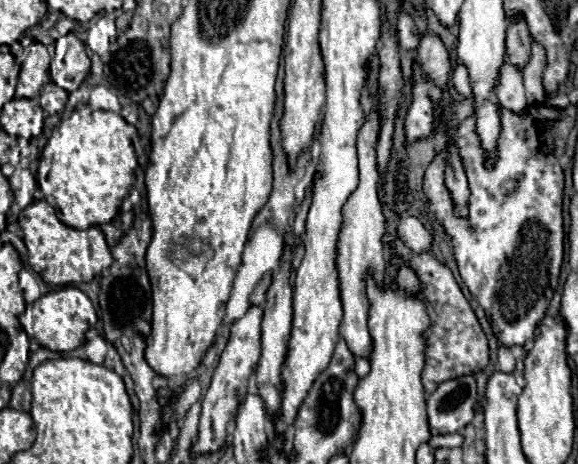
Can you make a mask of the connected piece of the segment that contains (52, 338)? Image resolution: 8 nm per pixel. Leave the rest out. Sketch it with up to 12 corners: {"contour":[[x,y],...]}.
{"contour":[[79,288],[28,304],[19,322],[55,352],[71,352],[97,314]]}

